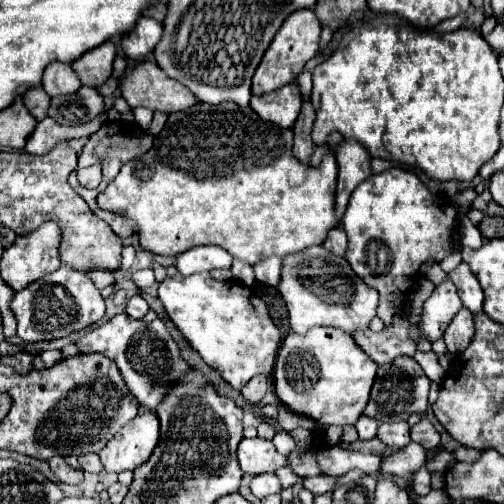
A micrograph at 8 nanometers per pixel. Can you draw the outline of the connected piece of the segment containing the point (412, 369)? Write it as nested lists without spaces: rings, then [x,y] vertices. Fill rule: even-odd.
[[[396,358],[390,364],[382,364],[378,368],[372,392],[370,392],[370,400],[366,404],[364,416],[374,418],[376,422],[400,422],[400,420],[408,420],[410,414],[426,414],[428,408],[428,390],[430,390],[430,380],[424,374],[424,370],[420,368],[420,364],[414,358]]]

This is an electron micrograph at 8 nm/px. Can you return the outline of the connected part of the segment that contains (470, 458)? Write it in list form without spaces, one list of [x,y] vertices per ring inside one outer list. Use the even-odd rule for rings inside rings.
[[[464,446],[456,448],[452,454],[456,456],[456,460],[462,460],[462,462],[474,462],[480,456],[478,450],[470,450],[470,448],[464,448]]]

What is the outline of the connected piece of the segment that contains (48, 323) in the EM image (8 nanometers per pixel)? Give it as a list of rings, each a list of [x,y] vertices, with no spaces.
[[[62,264],[56,272],[28,284],[24,290],[16,292],[10,302],[10,308],[18,322],[16,336],[20,336],[24,342],[56,340],[70,336],[72,332],[78,332],[102,320],[104,306],[104,298],[94,282],[84,272],[68,264]]]

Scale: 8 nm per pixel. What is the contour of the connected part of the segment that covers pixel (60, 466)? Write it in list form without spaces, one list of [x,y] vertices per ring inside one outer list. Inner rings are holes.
[[[60,456],[50,458],[48,464],[50,464],[52,474],[54,474],[60,482],[64,482],[64,484],[80,484],[80,482],[82,482],[82,470],[70,468],[64,458],[60,458]]]

